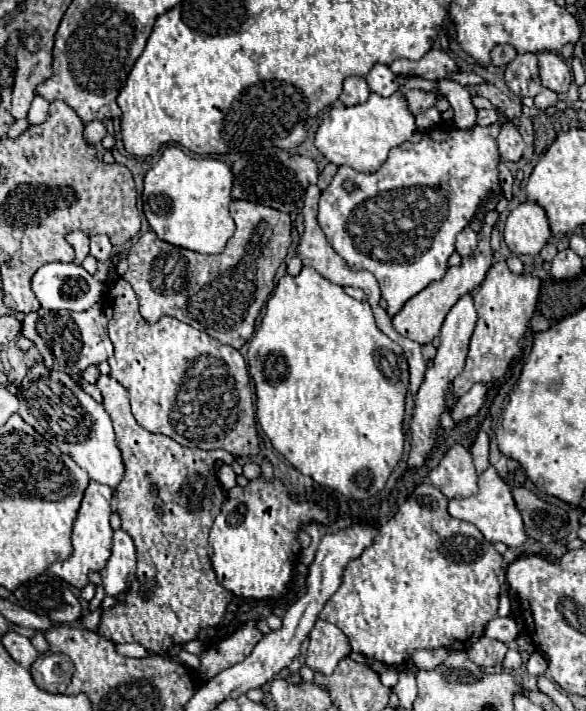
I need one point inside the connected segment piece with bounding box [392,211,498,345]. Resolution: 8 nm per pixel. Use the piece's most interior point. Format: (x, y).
(420, 319)

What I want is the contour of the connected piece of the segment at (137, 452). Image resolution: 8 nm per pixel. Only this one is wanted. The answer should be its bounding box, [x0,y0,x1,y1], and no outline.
[98,375,234,653]

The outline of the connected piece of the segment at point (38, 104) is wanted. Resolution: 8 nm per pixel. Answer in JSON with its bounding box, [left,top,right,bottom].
[28,97,48,125]

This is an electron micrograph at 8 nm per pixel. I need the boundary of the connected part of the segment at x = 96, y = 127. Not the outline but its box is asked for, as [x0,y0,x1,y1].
[84,121,106,145]

